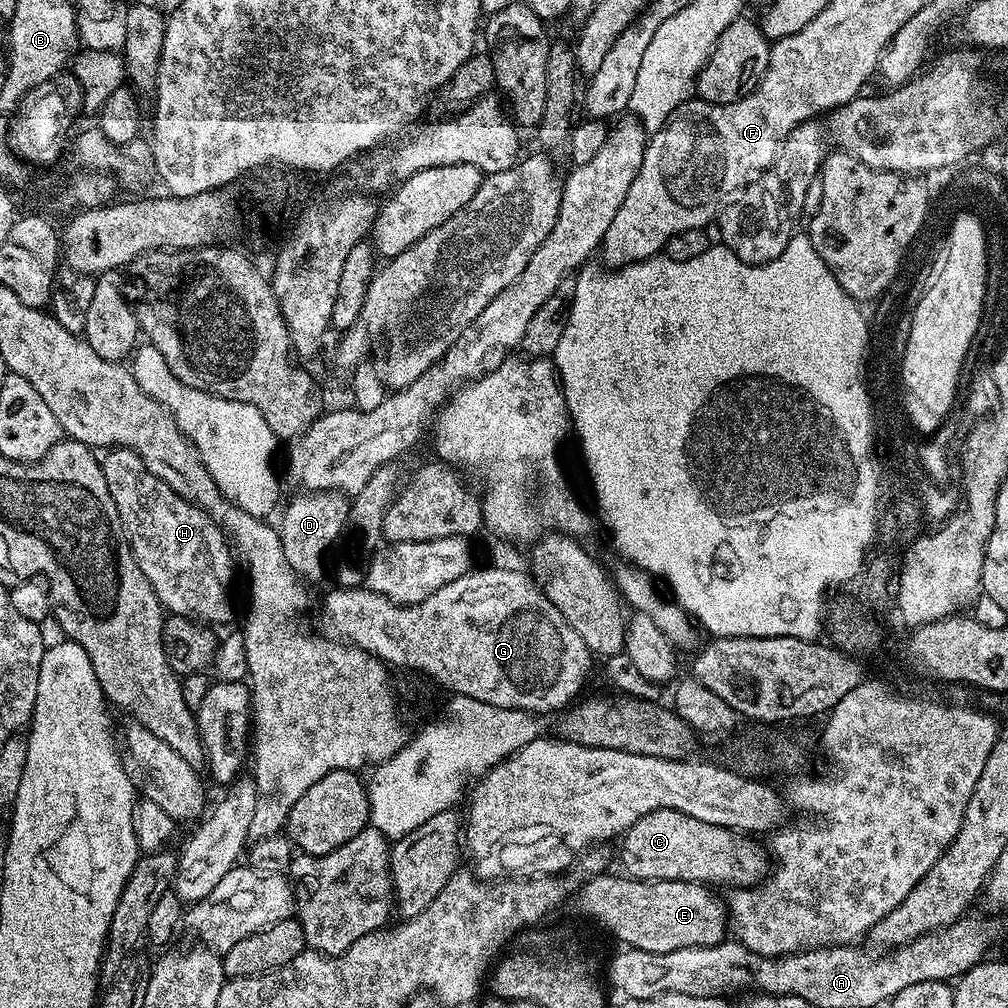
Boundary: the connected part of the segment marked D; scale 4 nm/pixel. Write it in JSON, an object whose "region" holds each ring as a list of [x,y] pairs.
{"region":[[[339,492],[297,493],[286,508],[278,535],[283,546],[285,565],[303,579],[312,578],[324,570],[324,554],[343,537],[348,524],[349,499]]]}

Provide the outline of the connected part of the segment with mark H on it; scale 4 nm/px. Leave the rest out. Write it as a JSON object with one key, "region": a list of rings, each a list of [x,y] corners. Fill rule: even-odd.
{"region":[[[114,448],[105,451],[102,463],[106,486],[110,486],[110,498],[114,498],[114,506],[118,510],[118,518],[134,554],[134,562],[138,562],[142,574],[146,574],[148,584],[160,600],[165,613],[187,616],[193,622],[203,622],[208,626],[230,623],[232,604],[228,601],[228,591],[232,588],[232,575],[238,572],[238,568],[224,529],[197,504],[182,498],[162,478],[146,470],[142,458],[130,449]]]}

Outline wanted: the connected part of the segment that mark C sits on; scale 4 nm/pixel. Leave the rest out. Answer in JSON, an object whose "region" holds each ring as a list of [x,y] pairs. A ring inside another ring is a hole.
{"region":[[[663,808],[638,818],[638,822],[634,822],[634,826],[624,833],[619,841],[620,864],[625,868],[621,869],[633,880],[691,880],[705,886],[725,884],[728,890],[750,888],[759,885],[770,872],[769,853],[765,845],[763,848],[756,840],[759,839],[734,832],[731,828],[698,822],[698,818],[690,818],[690,814]]]}

